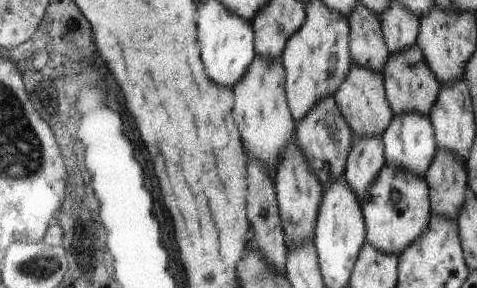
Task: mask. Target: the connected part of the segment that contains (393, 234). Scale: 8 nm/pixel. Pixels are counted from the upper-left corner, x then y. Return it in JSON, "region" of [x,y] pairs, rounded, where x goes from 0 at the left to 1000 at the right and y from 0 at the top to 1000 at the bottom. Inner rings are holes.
{"region":[[[807,573],[780,653],[771,660],[767,684],[755,698],[769,806],[767,844],[782,847],[799,872],[826,878],[832,892],[839,889],[851,861],[857,861],[857,847],[893,799],[901,771],[899,674],[897,642],[885,608]]]}

